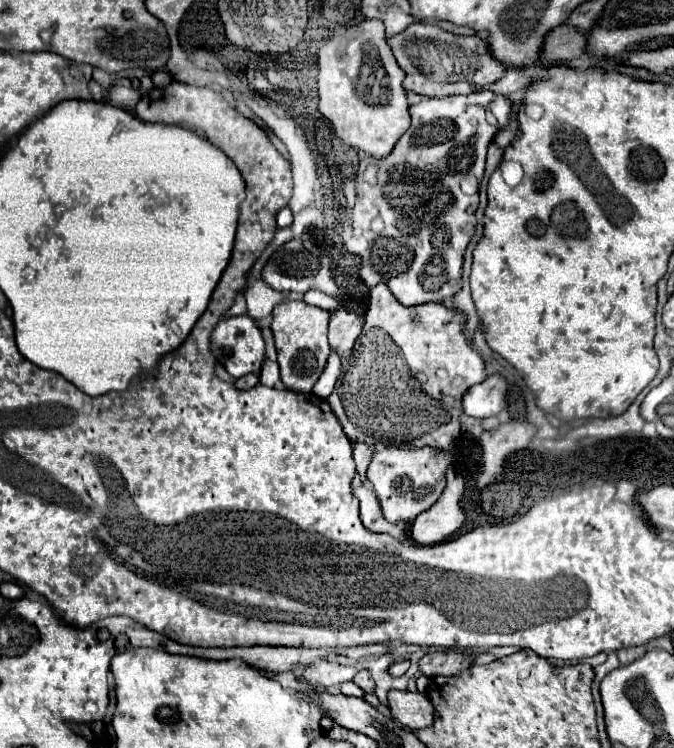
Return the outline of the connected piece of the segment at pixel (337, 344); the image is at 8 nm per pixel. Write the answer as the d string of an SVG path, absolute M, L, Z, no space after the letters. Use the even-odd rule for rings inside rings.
M335 310L329 320L329 344L339 356L349 356L353 350L353 344L363 328L363 314L351 312L351 310Z

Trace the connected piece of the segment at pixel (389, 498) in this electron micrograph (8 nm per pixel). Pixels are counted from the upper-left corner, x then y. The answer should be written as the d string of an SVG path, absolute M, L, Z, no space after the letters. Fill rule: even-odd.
M381 444L373 450L367 478L375 488L381 510L389 522L413 520L417 514L431 508L443 494L447 486L445 472L451 466L451 456L443 450L423 446L423 448L397 448Z

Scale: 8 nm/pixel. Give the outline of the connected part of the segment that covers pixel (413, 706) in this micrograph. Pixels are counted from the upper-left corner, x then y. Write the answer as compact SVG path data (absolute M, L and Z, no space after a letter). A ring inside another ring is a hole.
M391 690L389 708L391 708L391 716L397 718L409 730L423 730L433 726L435 708L425 694Z

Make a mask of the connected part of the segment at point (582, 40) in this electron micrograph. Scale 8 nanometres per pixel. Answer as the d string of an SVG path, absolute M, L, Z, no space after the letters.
M557 26L543 46L543 60L565 62L573 68L589 68L591 58L587 54L587 38L583 30L575 26Z

